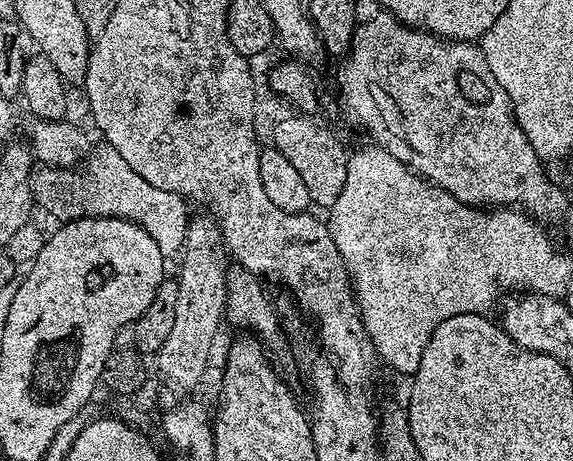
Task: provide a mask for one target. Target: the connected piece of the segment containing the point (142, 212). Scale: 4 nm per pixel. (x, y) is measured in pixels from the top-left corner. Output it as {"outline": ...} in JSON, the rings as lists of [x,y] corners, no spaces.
{"outline":[[[99,143],[99,148],[89,153],[85,157],[86,173],[83,176],[70,176],[67,169],[57,166],[42,166],[33,173],[32,183],[36,193],[36,204],[39,209],[50,212],[54,208],[54,199],[57,198],[58,192],[62,192],[62,196],[67,200],[66,208],[70,214],[81,214],[82,216],[115,216],[121,220],[131,220],[132,223],[138,224],[152,238],[152,242],[156,242],[156,246],[160,246],[163,257],[177,257],[183,251],[186,243],[186,225],[188,223],[188,215],[186,216],[187,201],[183,197],[172,194],[168,190],[160,190],[160,186],[152,186],[152,182],[144,182],[144,178],[140,178],[140,174],[136,174],[136,170],[132,170],[132,166],[128,166],[128,162],[124,162],[124,158],[111,148],[109,144]]]}

